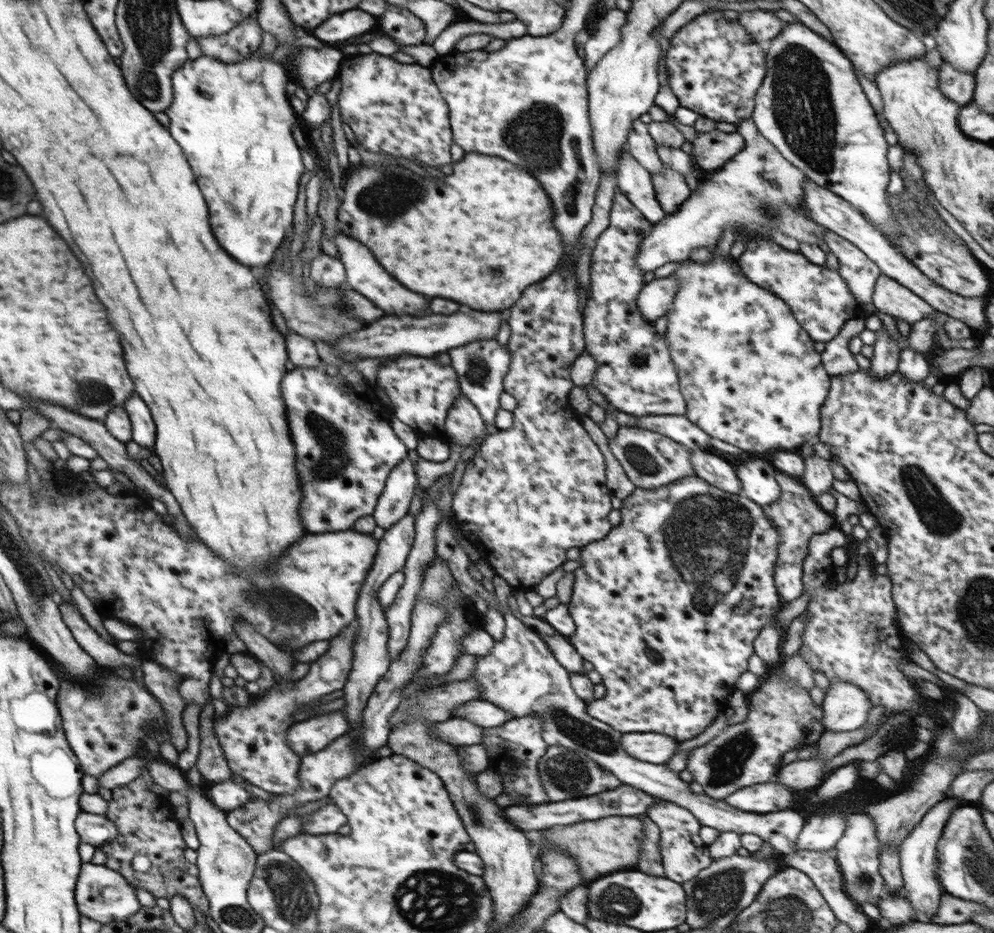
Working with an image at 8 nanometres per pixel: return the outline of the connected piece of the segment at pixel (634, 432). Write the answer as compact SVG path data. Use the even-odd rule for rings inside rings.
M619 427L612 438L607 438L607 443L626 476L642 490L658 490L675 480L695 475L689 457L690 449L658 432L640 427Z

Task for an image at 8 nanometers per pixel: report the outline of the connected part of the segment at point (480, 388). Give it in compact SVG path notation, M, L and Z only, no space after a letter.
M490 336L476 343L451 349L447 353L450 355L451 365L458 374L461 394L472 401L485 424L494 425L495 413L501 407L499 398L505 392L503 378L509 369L510 349L508 346L500 346L496 338Z

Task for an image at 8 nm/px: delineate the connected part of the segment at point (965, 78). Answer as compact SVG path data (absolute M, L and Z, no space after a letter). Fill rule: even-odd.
M943 62L938 71L938 86L948 100L953 100L961 107L973 102L975 89L974 74L962 72L947 62Z

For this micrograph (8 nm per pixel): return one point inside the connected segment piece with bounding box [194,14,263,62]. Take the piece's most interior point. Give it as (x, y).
(244, 39)

